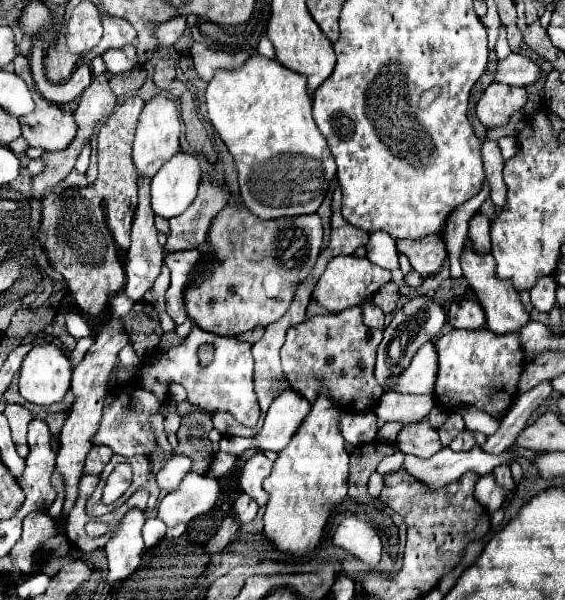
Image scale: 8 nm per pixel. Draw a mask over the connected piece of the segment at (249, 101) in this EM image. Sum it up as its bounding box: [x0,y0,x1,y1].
[205,53,335,219]

